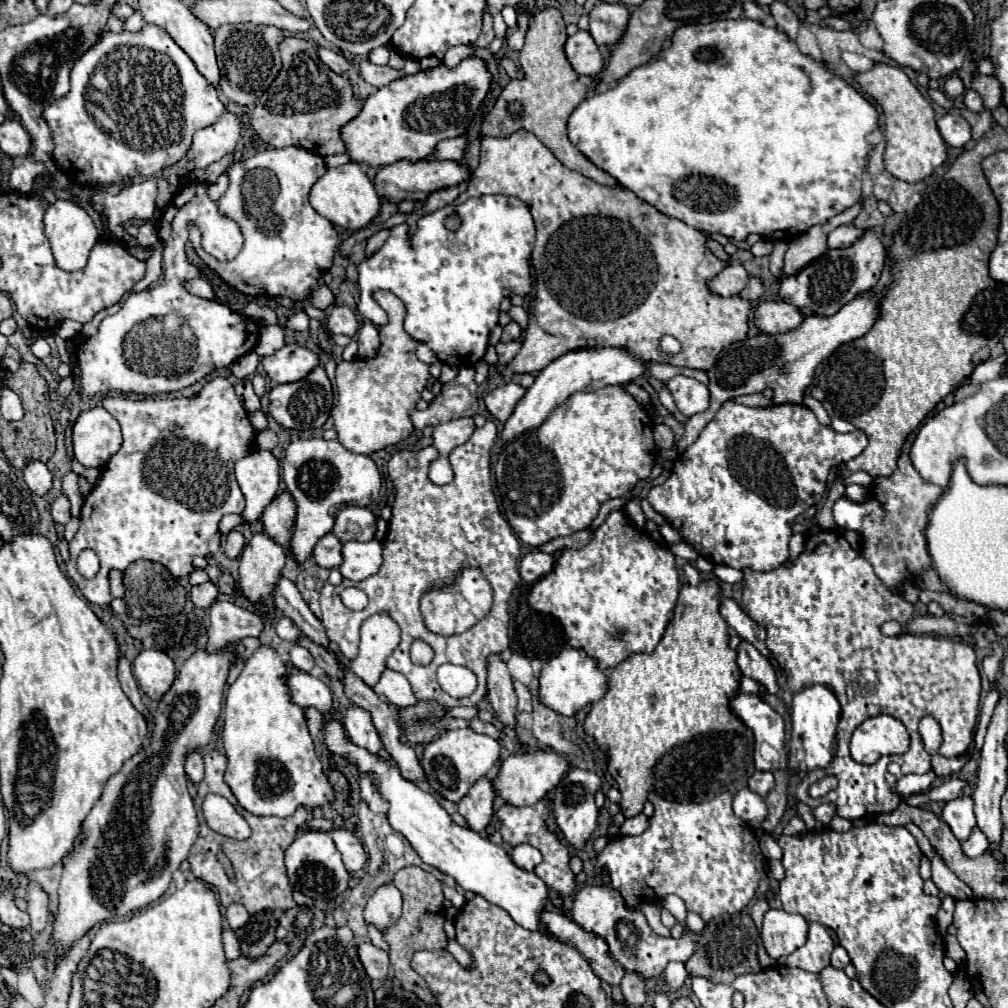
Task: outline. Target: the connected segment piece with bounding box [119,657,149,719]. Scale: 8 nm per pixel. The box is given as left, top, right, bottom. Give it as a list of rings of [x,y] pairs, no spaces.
[[[121,657],[121,661],[119,661],[119,681],[121,681],[121,687],[123,687],[123,691],[127,693],[127,697],[131,699],[131,703],[133,703],[133,707],[147,719],[147,715],[149,715],[149,709],[145,707],[145,703],[141,701],[141,693],[139,693],[139,687],[137,687],[137,683],[135,683],[135,679],[133,679],[133,673],[131,673],[131,663],[125,659],[125,657]]]

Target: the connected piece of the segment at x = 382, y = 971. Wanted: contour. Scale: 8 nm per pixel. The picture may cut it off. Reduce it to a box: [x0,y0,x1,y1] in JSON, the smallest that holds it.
[359,943,389,981]

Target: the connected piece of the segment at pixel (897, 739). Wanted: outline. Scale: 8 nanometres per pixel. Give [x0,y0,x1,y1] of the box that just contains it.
[849,715,909,765]

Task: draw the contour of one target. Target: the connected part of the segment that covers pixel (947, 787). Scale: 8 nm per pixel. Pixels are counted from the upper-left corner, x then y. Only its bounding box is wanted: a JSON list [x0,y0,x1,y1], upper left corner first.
[911,777,967,807]

